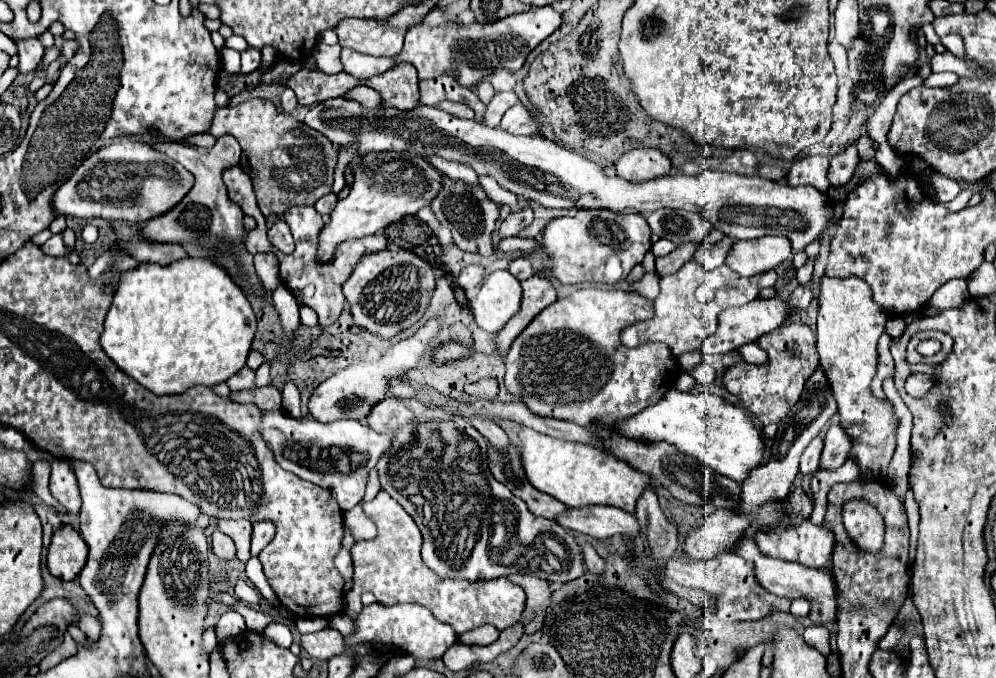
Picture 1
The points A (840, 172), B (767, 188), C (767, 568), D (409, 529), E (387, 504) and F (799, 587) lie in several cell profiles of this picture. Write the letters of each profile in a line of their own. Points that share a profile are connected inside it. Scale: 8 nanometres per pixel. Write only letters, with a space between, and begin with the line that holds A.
A
B
C F
D E

